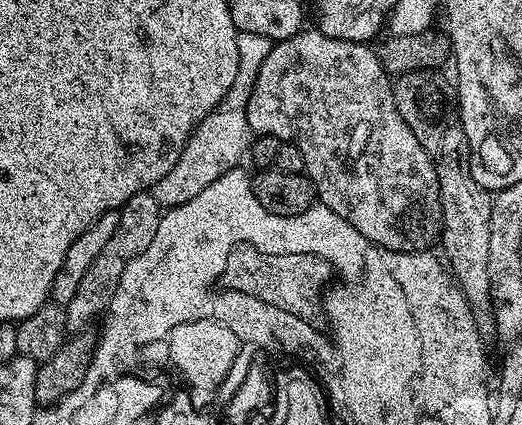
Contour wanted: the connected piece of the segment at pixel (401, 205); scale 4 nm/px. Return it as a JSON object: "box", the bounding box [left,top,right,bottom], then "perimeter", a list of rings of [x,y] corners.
{"box":[248,28,442,254],"perimeter":[[[303,28],[298,33],[286,38],[283,42],[275,42],[271,45],[268,56],[264,56],[264,64],[260,66],[260,72],[256,76],[256,84],[248,96],[248,124],[255,135],[271,134],[281,138],[283,142],[290,142],[296,148],[300,148],[300,156],[304,156],[304,173],[310,177],[314,185],[317,201],[323,206],[332,208],[336,216],[348,220],[360,236],[364,236],[374,246],[382,246],[397,254],[417,254],[431,249],[430,246],[442,237],[442,205],[440,204],[440,184],[438,183],[438,167],[431,151],[426,150],[412,136],[412,128],[404,124],[400,112],[396,112],[396,100],[394,99],[394,87],[391,75],[386,73],[386,67],[377,53],[370,51],[371,47],[364,42],[352,40],[336,40],[332,36],[324,36],[316,28]]]}

